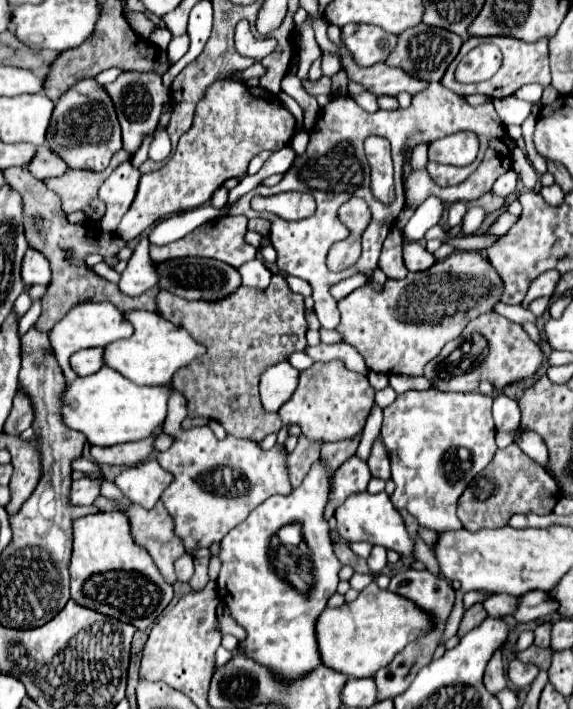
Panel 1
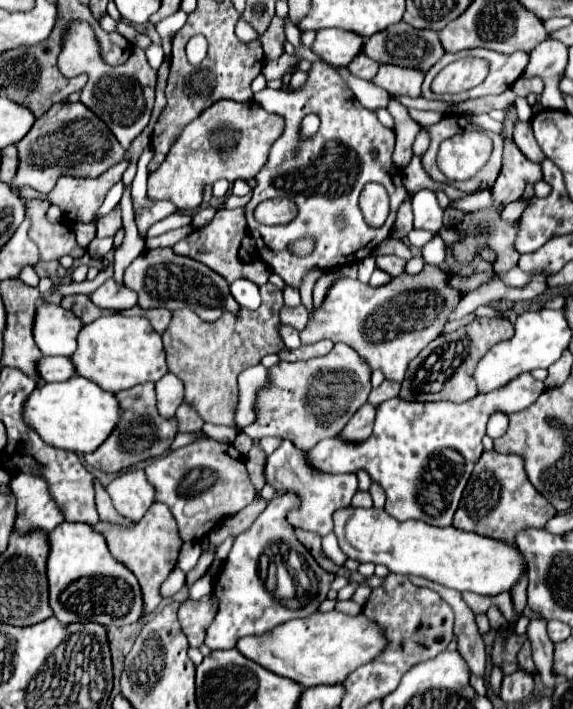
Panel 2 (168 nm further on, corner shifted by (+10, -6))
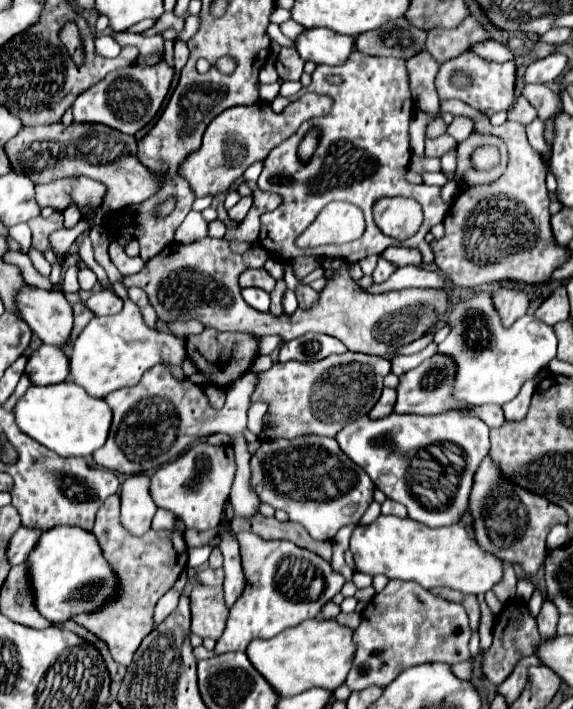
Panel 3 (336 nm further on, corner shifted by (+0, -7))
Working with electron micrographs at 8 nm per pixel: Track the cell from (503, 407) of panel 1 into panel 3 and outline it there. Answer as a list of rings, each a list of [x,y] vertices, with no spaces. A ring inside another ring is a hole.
[[[524,388],[514,400],[506,402],[506,404],[502,406],[504,416],[506,416],[506,422],[518,422],[518,420],[524,420],[526,412],[528,412],[528,406],[530,406],[530,398],[532,398],[532,392]]]

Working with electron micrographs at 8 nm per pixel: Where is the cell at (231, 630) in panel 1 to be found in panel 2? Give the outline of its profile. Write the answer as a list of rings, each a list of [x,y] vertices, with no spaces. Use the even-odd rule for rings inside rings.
[[[316,611],[304,619],[290,619],[266,635],[242,637],[236,647],[244,657],[274,675],[292,679],[302,687],[314,687],[342,683],[356,667],[370,663],[386,647],[386,639],[380,627],[362,613],[352,617],[338,611]]]

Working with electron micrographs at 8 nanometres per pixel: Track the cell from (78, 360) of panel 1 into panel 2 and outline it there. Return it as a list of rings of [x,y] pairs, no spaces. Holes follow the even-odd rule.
[[[40,357],[36,363],[36,371],[42,383],[66,381],[74,375],[74,367],[68,357]]]

